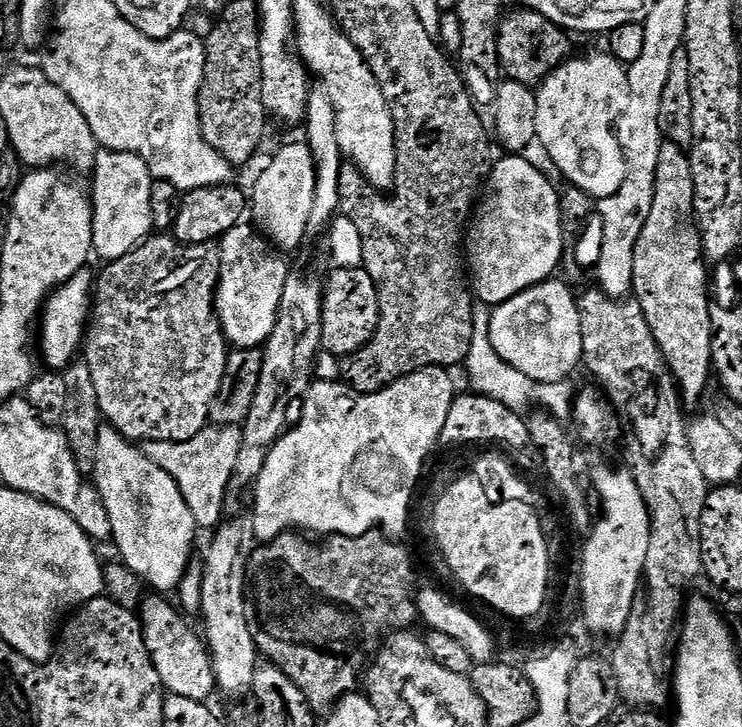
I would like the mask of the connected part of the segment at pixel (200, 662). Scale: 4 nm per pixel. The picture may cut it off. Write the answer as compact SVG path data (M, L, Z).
M160 594L145 595L138 607L140 631L144 634L146 650L158 670L158 678L173 696L211 701L212 692L217 691L212 657L201 635L183 620L181 609Z

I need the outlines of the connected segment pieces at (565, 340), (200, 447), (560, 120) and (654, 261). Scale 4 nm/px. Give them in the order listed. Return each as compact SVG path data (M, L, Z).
M549 278L542 284L536 284L524 292L519 292L505 304L495 305L491 309L489 338L498 358L505 364L514 366L514 370L526 374L526 378L537 380L539 384L553 384L568 380L571 377L571 372L576 367L579 369L584 359L580 306L577 297L575 295L572 297L572 292L573 289L562 280Z
M209 426L186 442L147 441L142 450L150 462L157 464L178 486L190 514L194 514L197 529L215 529L224 515L224 498L230 494L231 478L238 463L243 431L237 426L218 428Z
M611 54L576 59L569 59L568 63L551 72L543 84L535 89L538 102L536 139L539 147L544 147L545 154L552 159L553 166L565 176L569 185L599 201L613 195L626 178L626 158L616 137L616 126L617 117L630 98L628 69Z
M664 142L659 151L657 174L654 179L654 202L650 209L650 216L646 218L646 224L638 236L638 242L634 246L634 270L631 295L642 306L642 314L646 318L646 326L650 326L650 334L654 336L654 342L658 344L658 350L668 363L673 378L676 379L676 386L680 389L680 399L685 405L696 404L708 392L708 379L711 381L714 376L712 366L712 304L710 303L710 268L706 263L703 250L703 242L700 240L700 230L696 221L694 206L694 179L691 173L691 162L689 153L679 148L677 144Z

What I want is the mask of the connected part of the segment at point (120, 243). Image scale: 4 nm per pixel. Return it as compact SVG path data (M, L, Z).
M97 151L96 167L91 173L92 188L92 252L101 256L101 261L111 262L130 254L139 244L144 243L153 235L152 219L150 218L150 194L154 177L152 171L142 162L140 156L129 152Z

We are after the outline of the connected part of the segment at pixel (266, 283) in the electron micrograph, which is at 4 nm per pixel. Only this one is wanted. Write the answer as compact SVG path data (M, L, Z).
M241 222L220 237L220 277L216 283L216 316L233 349L260 348L270 338L282 302L290 267L283 255L251 223Z

